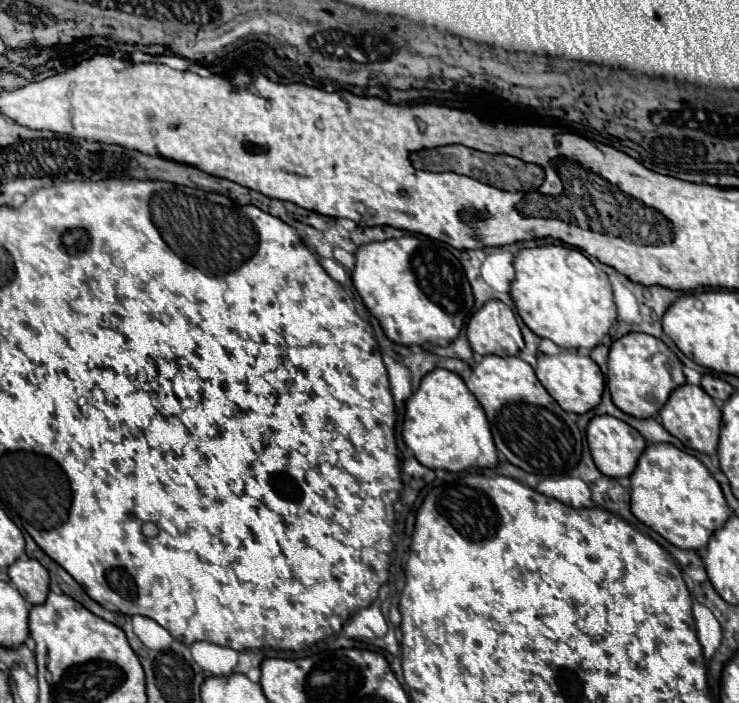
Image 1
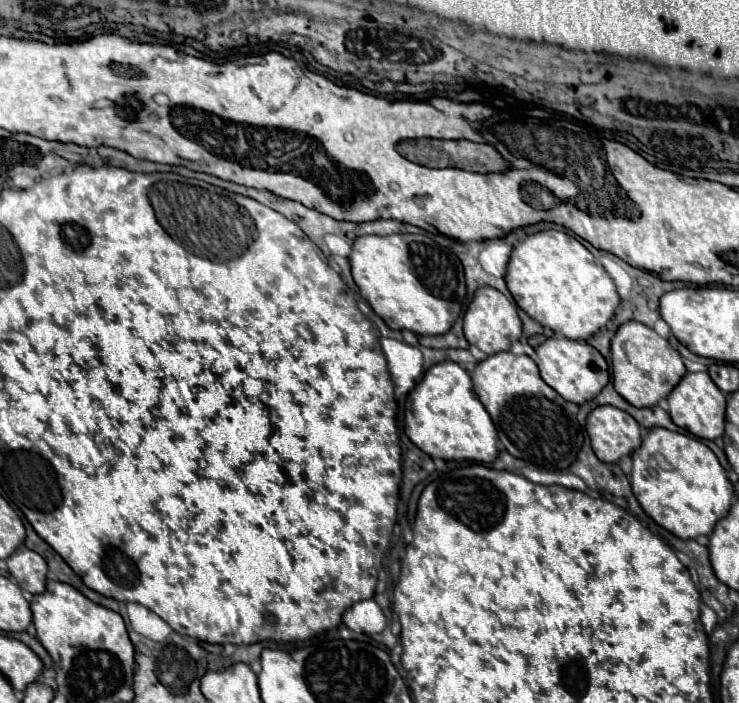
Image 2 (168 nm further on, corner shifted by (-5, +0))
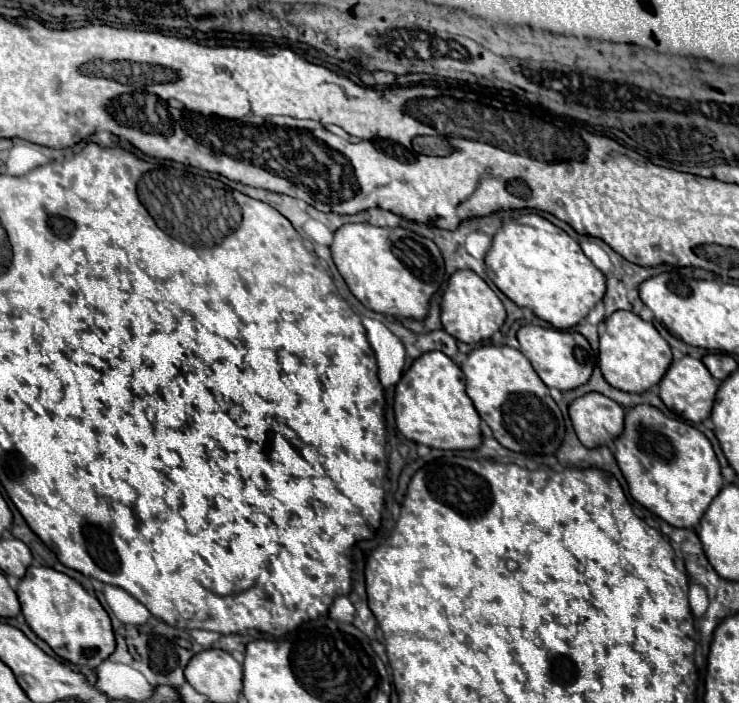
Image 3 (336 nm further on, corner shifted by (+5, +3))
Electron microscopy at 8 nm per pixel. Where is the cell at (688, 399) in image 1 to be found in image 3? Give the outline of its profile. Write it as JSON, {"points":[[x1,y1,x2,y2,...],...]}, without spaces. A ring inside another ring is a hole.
{"points":[[683,356,679,360,673,360,659,382,659,396,665,402,665,406,675,416,687,422,699,422,711,414,715,392,717,392,717,380,709,374,707,366,693,356]]}

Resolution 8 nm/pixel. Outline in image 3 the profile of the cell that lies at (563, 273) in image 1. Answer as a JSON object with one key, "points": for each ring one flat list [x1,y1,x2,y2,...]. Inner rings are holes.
{"points":[[535,212,521,214,519,218,511,220,509,224,503,224,495,232,491,248,485,254,485,268,487,276,509,300,513,300,521,308,529,308,541,320,549,322,551,326,557,326,559,330,577,326,605,294,605,274,601,274,601,270,597,270,597,266,593,266,593,262,585,258,581,246,565,230,557,228,547,218]]}

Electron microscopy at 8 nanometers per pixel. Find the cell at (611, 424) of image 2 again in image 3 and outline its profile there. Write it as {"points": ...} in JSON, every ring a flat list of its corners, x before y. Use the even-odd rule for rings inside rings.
{"points":[[589,392,569,404,569,418,577,438,587,448,595,448,621,434,625,408,605,394]]}

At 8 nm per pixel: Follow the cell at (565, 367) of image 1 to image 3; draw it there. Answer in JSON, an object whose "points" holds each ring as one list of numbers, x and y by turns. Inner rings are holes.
{"points":[[525,324,517,330,517,340,519,340,519,350,529,358,537,376,549,388,557,388,561,392,585,384,597,362,597,356,591,350,585,336,579,332,573,332,573,330,557,330,551,326]]}

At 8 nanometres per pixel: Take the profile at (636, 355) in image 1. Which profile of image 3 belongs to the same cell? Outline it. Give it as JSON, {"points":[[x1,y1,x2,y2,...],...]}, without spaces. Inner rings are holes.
{"points":[[617,310,605,320,605,332,599,336,599,368,611,386,623,392,647,392,659,384,671,360,669,344,651,322,627,310]]}

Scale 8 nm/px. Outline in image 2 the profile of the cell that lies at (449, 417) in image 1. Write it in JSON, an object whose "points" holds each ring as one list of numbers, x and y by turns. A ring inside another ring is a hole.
{"points":[[453,363,433,365,405,401,405,433,429,457,445,461,493,463,497,459,497,429,473,391,469,373]]}

